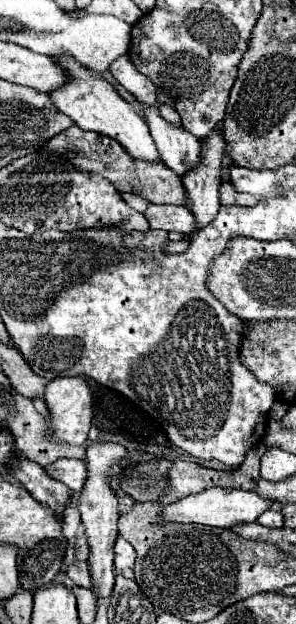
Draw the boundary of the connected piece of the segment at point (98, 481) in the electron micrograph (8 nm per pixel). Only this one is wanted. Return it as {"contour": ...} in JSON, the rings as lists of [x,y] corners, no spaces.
{"contour":[[[102,443],[102,445],[90,445],[88,447],[88,457],[86,457],[86,467],[88,467],[88,479],[80,495],[80,517],[86,529],[86,539],[90,545],[90,555],[88,555],[88,567],[90,567],[90,577],[92,577],[92,591],[98,599],[98,603],[106,601],[112,593],[114,587],[114,541],[118,537],[118,499],[114,491],[108,485],[108,475],[110,467],[116,465],[120,459],[126,457],[126,449],[116,443]]]}

